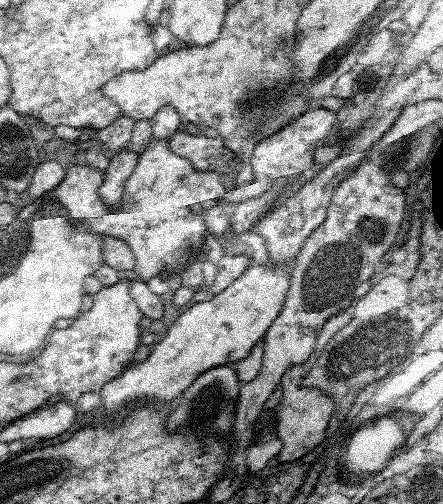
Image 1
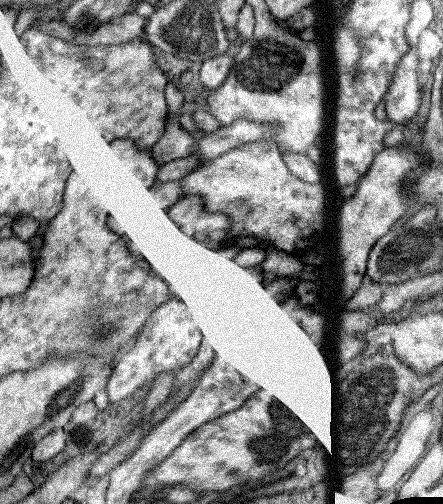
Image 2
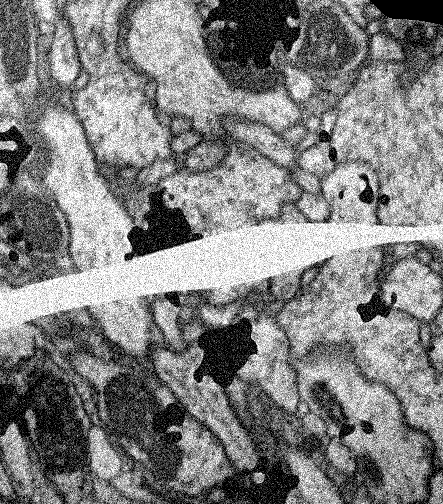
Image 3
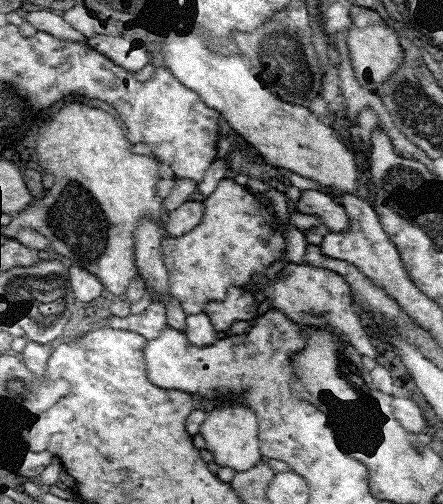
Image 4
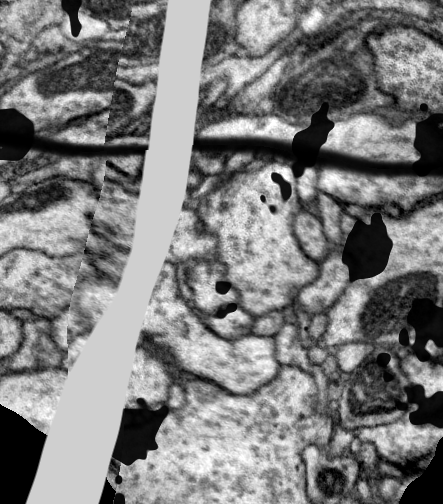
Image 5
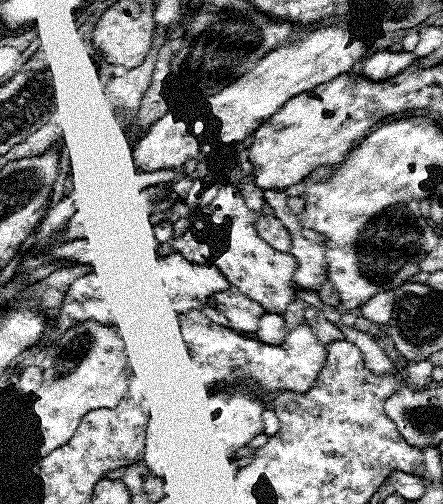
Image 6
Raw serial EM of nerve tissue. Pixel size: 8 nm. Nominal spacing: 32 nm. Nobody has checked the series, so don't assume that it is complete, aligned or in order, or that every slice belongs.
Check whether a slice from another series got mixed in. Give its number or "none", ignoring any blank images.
none

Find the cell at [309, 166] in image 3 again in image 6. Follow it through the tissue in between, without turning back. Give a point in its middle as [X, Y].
[324, 331]

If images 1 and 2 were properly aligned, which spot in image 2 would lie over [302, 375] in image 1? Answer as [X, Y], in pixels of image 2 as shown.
[380, 346]

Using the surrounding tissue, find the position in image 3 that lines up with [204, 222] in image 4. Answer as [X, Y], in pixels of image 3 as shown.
[206, 173]

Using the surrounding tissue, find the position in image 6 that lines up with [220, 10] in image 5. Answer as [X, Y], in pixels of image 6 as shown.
[41, 57]

